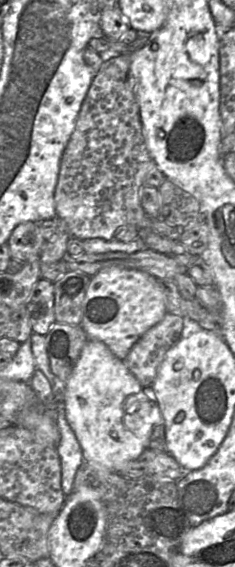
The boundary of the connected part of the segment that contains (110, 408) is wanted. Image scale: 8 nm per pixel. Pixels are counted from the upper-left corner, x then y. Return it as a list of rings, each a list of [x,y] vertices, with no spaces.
[[[88,339],[77,363],[65,382],[65,415],[83,452],[84,462],[99,464],[112,472],[118,472],[128,461],[138,460],[149,443],[153,430],[161,420],[158,404],[148,398],[137,380],[102,342]]]

